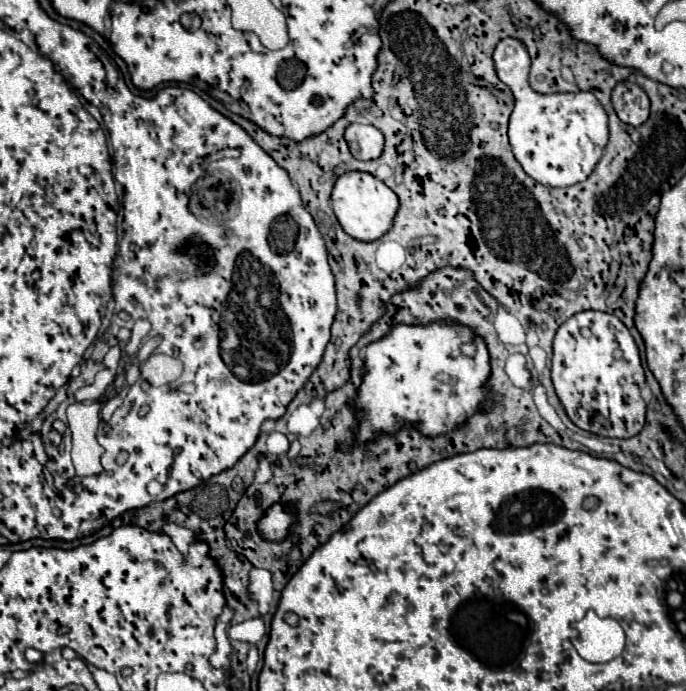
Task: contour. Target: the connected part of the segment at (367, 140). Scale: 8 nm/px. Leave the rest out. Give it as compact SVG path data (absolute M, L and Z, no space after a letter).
M354 123L346 129L346 141L350 153L360 161L378 159L384 151L384 135L374 125Z

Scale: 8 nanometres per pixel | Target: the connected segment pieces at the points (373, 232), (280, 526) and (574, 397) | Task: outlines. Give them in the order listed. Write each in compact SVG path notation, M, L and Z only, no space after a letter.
M356 171L356 173L346 173L336 181L332 191L332 207L338 217L338 223L350 237L364 243L372 243L392 229L394 217L398 213L398 197L380 179L372 177L370 173Z
M274 505L272 509L268 509L268 513L260 519L260 535L264 539L284 539L288 535L288 527L294 521L292 513L286 513L282 509L282 505Z
M582 311L572 315L558 327L552 349L554 349L550 367L552 383L562 407L566 409L566 415L576 427L600 437L616 437L616 439L628 439L642 431L646 417L646 403L640 397L640 391L646 385L646 377L634 337L616 315L604 311Z

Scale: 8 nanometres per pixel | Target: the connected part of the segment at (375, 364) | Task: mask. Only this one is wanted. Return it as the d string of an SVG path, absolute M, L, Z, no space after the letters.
M449 321L422 325L397 325L392 333L384 339L368 345L366 349L366 375L364 385L360 385L360 393L354 401L356 413L360 415L360 441L368 441L372 433L394 433L400 425L414 423L422 433L430 437L446 433L466 421L478 405L486 397L484 381L488 379L490 365L488 365L488 351L480 337L474 337L470 329L460 325L452 325Z

